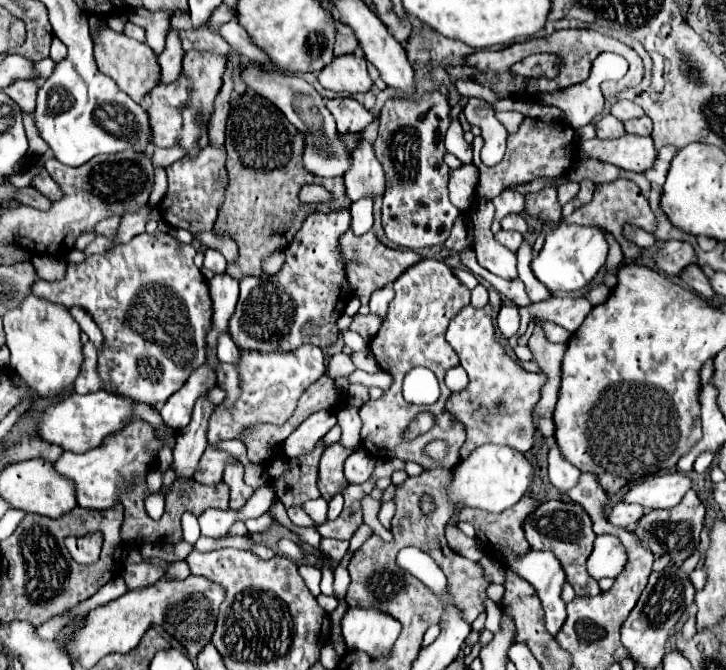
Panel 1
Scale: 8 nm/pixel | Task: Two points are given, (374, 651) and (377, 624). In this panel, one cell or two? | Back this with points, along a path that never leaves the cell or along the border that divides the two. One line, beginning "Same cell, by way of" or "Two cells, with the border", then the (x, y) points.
Same cell, by way of (374, 638)

